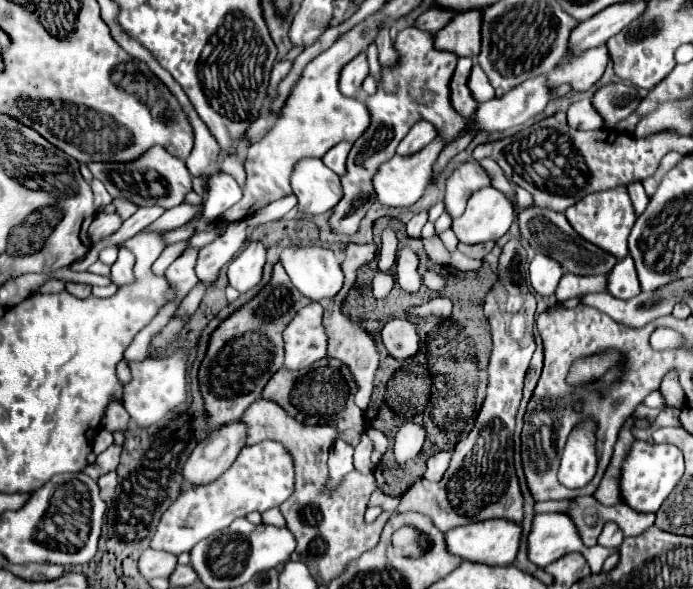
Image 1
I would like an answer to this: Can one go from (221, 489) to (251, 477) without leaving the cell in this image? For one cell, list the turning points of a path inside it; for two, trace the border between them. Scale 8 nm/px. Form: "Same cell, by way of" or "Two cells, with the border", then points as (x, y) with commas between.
Same cell, by way of (239, 490)

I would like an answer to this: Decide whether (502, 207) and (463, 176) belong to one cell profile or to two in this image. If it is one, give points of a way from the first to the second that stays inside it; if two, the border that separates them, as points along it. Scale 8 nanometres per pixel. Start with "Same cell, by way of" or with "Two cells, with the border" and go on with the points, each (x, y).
Two cells, with the border (453, 219), (463, 214), (468, 198), (474, 192), (491, 185)

